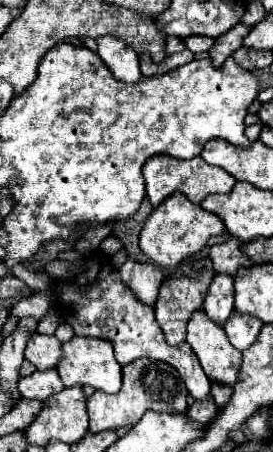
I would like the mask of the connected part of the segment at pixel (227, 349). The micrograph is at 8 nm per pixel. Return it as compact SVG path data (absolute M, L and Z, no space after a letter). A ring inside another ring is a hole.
M198 310L188 322L186 342L192 346L206 376L212 382L234 386L240 374L242 352L238 352L224 336L224 328L206 320L206 314Z

